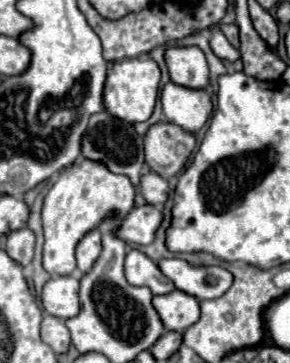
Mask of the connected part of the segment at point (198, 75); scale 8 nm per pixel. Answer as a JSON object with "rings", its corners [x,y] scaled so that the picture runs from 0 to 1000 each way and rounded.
{"rings":[[[590,127],[569,143],[583,209],[603,231],[645,242],[707,242],[721,226],[721,187],[707,149],[679,127]]]}

